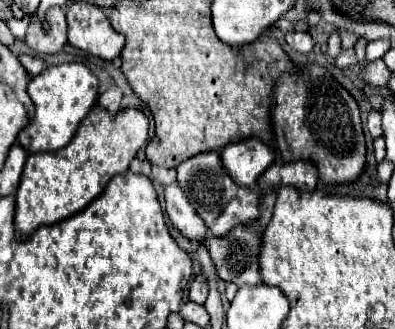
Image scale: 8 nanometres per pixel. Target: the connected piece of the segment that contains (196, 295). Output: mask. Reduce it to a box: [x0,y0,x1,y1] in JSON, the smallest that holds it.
[188,273,208,305]

